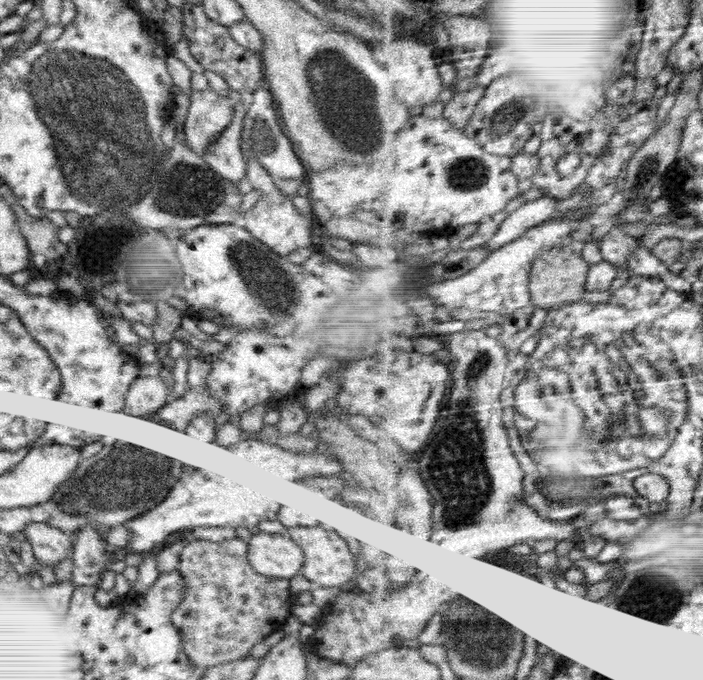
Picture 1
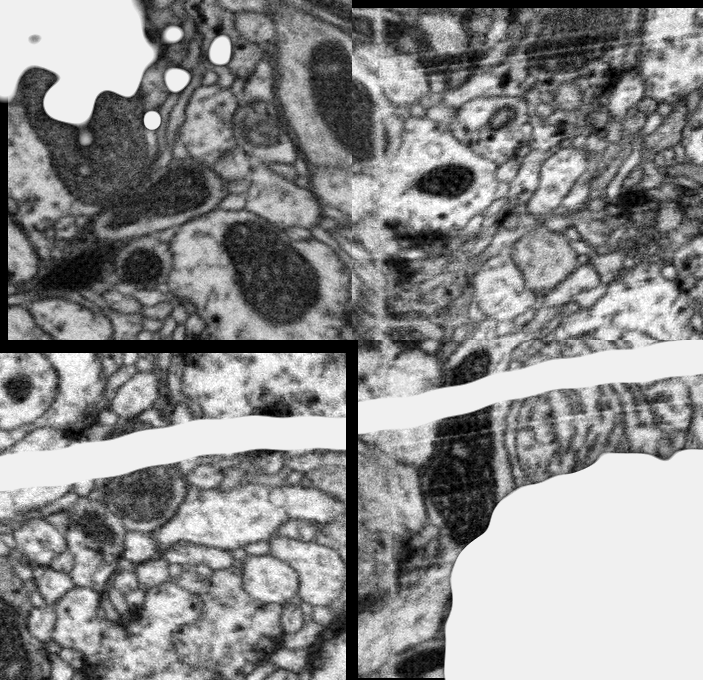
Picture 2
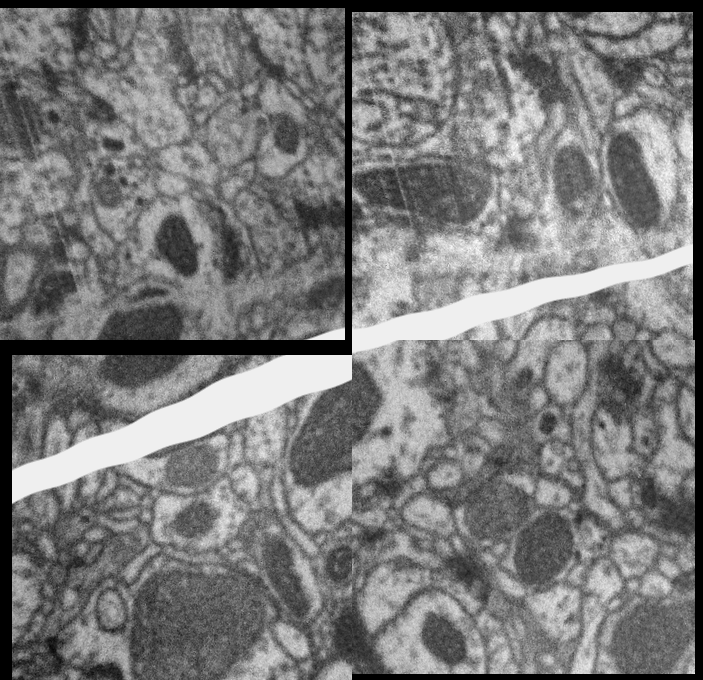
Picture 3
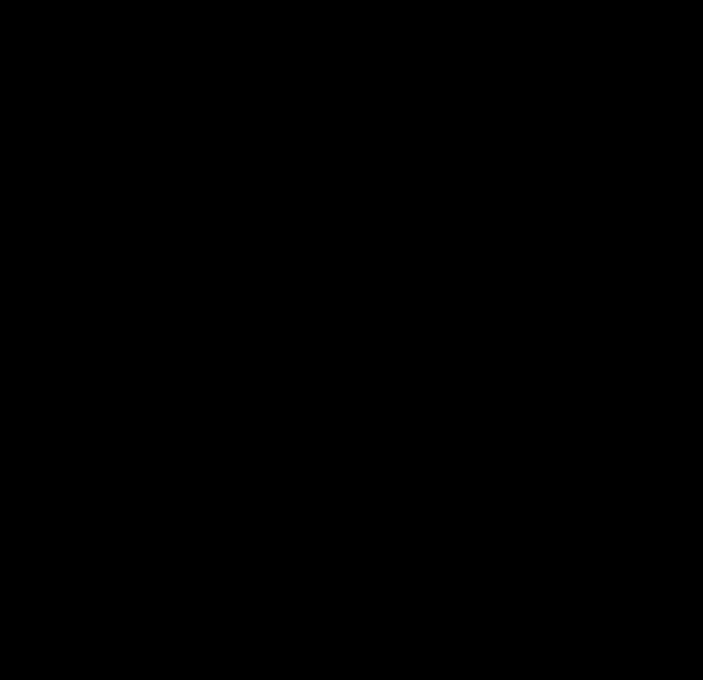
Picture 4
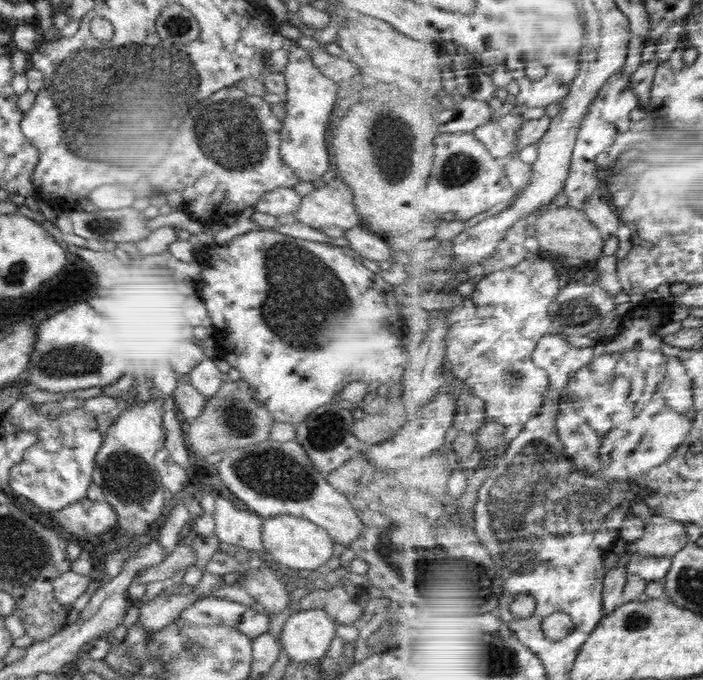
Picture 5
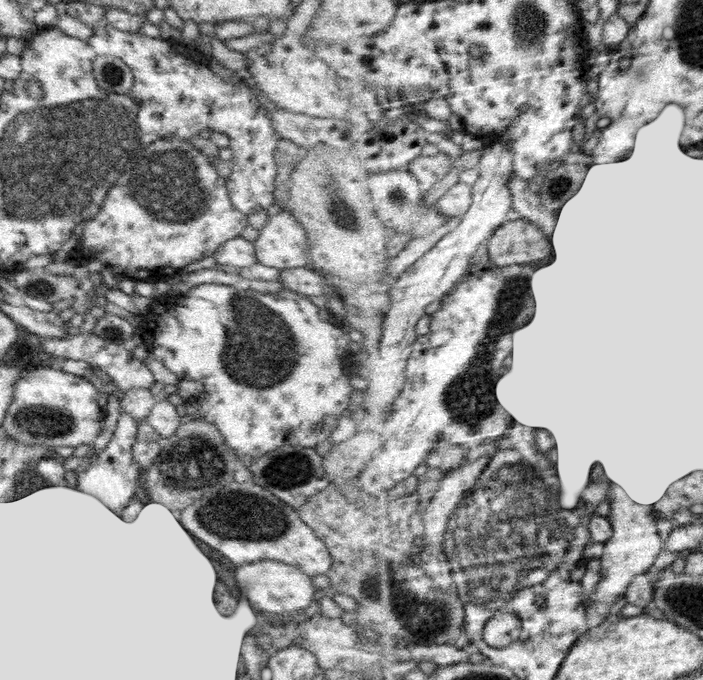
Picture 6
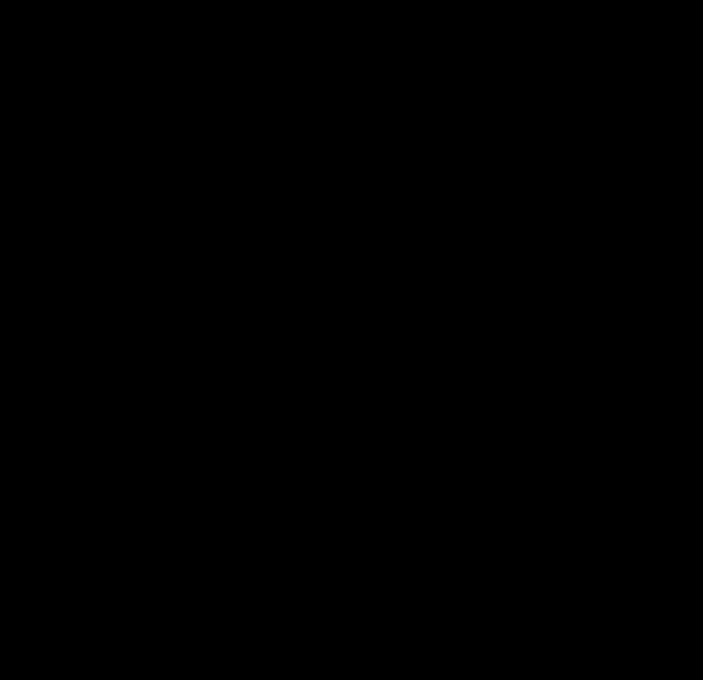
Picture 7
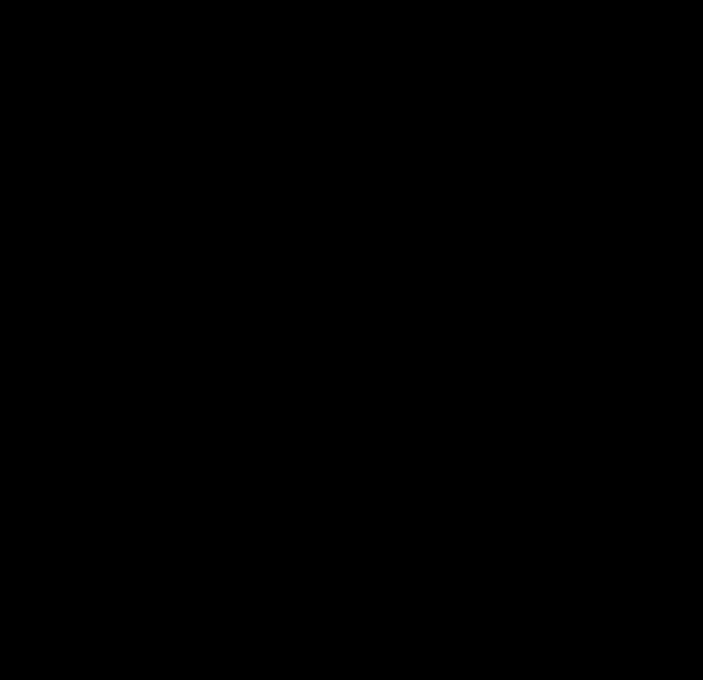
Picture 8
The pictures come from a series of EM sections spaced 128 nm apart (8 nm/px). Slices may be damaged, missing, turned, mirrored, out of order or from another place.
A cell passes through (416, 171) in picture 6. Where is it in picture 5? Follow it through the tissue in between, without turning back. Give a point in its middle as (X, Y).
(502, 135)

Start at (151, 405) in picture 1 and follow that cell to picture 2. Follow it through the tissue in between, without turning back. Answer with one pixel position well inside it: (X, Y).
(139, 394)

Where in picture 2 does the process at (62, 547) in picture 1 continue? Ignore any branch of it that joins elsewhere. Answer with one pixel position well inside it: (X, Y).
(38, 542)

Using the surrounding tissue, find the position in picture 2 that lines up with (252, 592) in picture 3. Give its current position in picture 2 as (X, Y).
(117, 185)

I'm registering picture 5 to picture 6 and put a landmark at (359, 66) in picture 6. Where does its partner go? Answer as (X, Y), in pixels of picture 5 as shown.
(426, 33)

